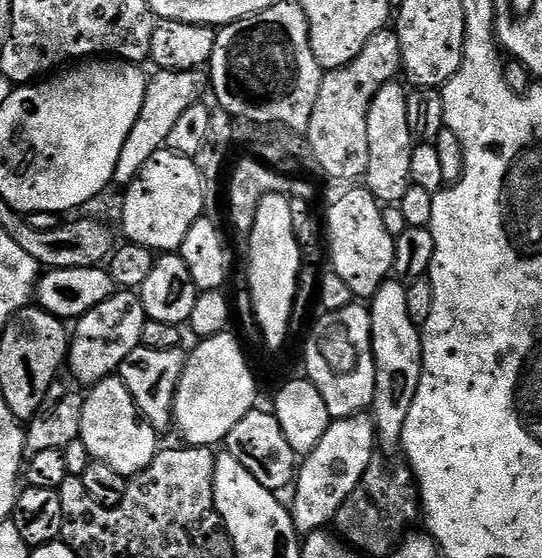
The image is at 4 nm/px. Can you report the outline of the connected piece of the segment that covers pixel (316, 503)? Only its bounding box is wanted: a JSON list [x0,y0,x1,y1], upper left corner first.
[288,414,376,533]

